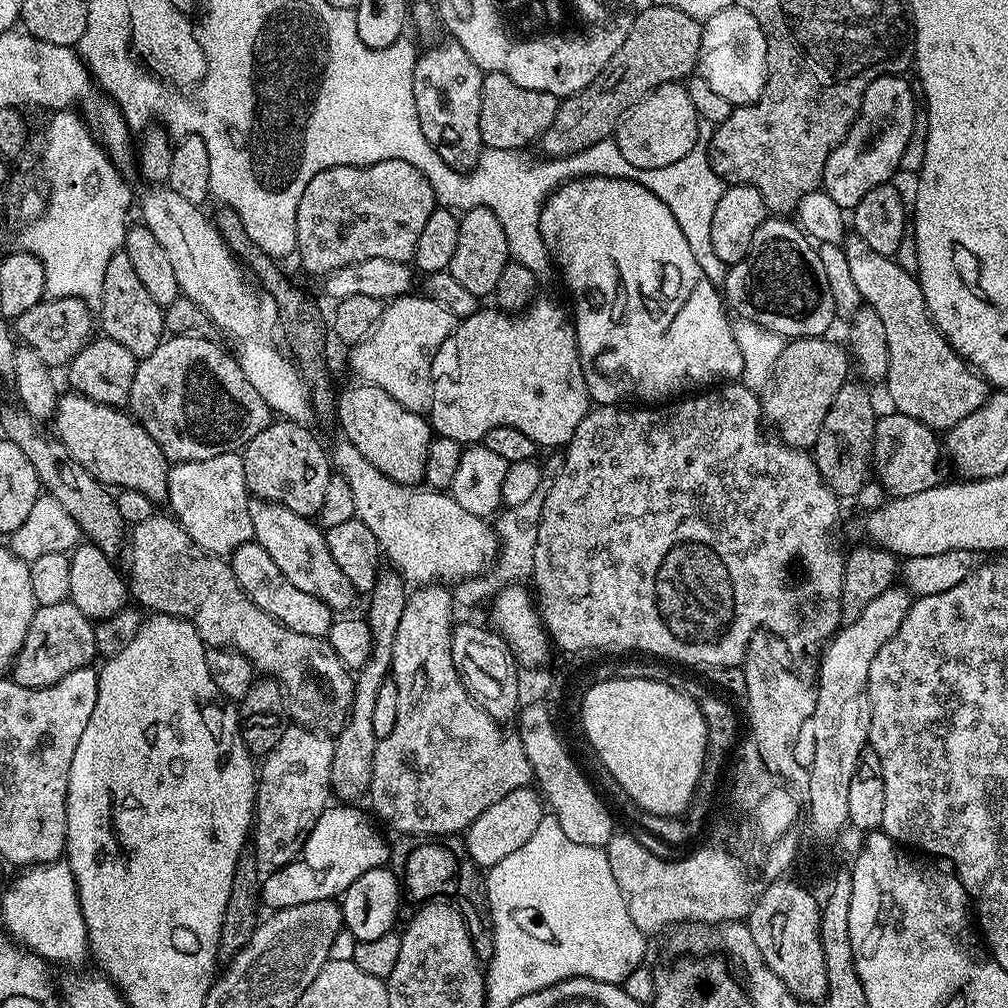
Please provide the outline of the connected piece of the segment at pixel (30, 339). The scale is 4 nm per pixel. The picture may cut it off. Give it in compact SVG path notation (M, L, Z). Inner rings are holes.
M45 298L14 318L14 336L23 347L34 350L54 370L63 369L93 339L94 312L89 301L78 298Z

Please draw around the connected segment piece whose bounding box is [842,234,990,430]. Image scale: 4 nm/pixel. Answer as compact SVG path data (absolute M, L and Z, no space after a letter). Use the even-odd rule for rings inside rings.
M849 235L842 247L861 301L877 312L882 327L886 330L886 342L890 345L890 370L886 387L888 396L892 399L891 407L933 430L947 430L966 418L966 414L974 414L974 410L978 410L988 400L990 385L971 364L966 363L954 351L946 337L937 330L936 323L928 313L919 279L902 270L893 257L878 254L878 250L873 250L861 236Z

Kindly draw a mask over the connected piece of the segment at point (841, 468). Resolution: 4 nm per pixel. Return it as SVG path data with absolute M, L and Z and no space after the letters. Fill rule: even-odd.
M846 382L842 390L834 394L834 402L830 402L830 410L826 410L826 418L822 421L822 430L818 431L814 447L818 474L840 498L855 498L869 479L872 438L878 419L878 411L872 405L872 396L863 388L865 385L852 383Z

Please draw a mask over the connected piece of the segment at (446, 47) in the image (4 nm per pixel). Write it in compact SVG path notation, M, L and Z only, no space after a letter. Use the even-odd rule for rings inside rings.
M444 38L440 48L428 48L419 53L414 66L414 106L418 110L418 122L426 142L435 146L436 152L451 168L470 170L478 162L480 143L480 107L482 106L482 82L485 73L462 50L454 39Z

